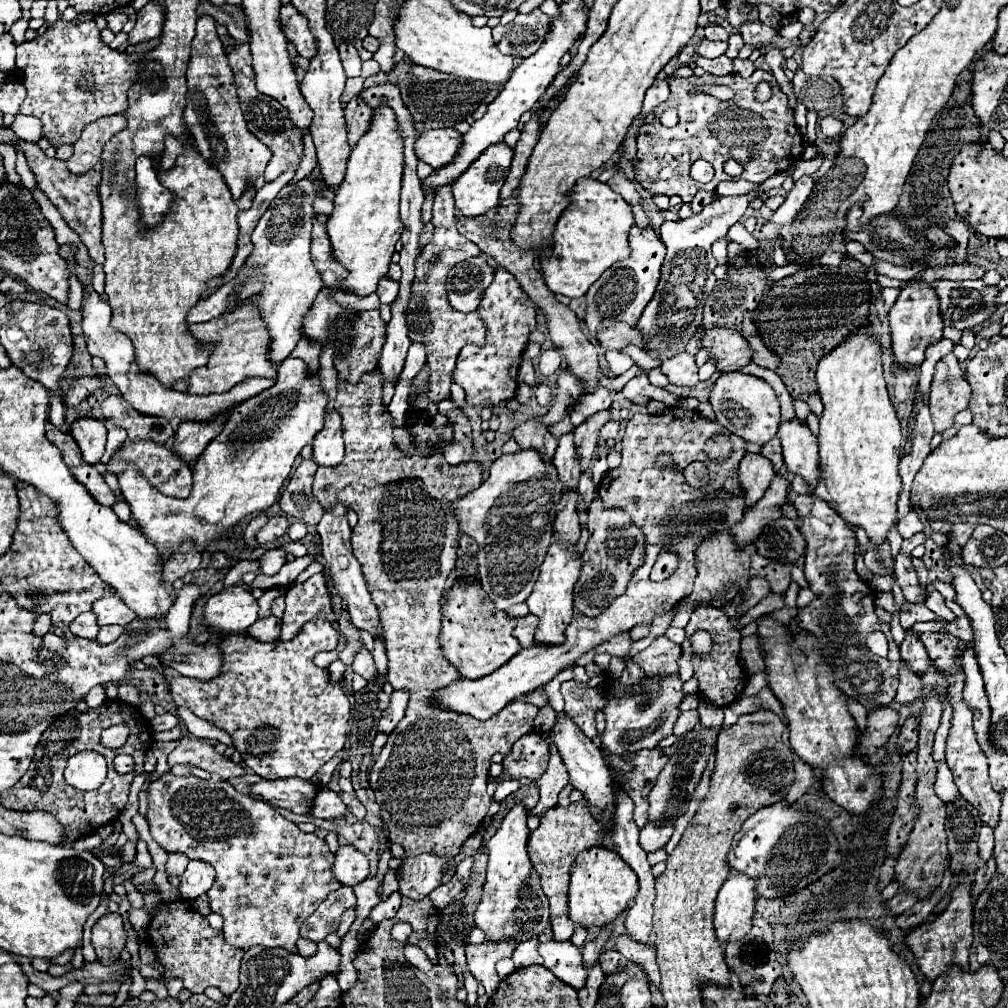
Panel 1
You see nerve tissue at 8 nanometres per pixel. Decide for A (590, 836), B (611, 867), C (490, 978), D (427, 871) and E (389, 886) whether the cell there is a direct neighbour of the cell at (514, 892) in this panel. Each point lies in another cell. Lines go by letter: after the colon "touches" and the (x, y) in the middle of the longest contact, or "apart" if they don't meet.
A: touches (539, 877)
B: apart
C: touches (502, 941)
D: apart
E: apart

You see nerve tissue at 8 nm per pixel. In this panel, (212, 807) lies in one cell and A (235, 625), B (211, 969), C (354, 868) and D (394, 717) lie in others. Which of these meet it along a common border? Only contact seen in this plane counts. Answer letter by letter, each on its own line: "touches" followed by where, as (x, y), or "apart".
A: apart
B: touches (228, 942)
C: touches (332, 871)
D: apart

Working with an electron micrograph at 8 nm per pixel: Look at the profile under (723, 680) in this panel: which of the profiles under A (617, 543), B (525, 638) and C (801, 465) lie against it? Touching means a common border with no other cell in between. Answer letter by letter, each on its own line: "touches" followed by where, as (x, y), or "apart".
A: apart
B: apart
C: apart

